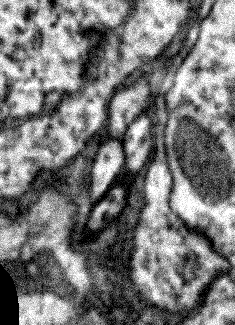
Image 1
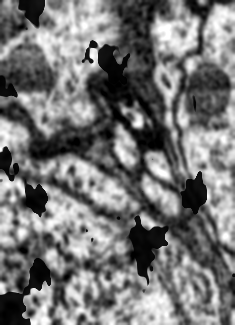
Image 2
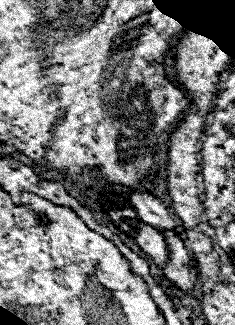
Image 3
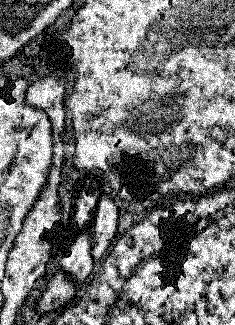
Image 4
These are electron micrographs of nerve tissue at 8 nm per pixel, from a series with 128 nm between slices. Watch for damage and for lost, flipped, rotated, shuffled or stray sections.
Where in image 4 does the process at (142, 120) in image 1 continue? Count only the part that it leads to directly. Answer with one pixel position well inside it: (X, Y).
(77, 262)

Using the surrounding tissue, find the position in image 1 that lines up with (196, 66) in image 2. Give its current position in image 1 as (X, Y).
(203, 206)

